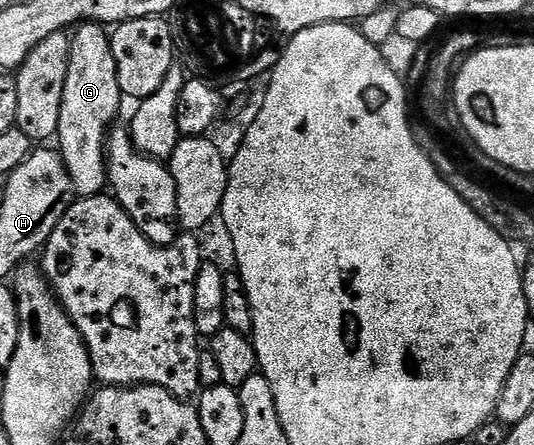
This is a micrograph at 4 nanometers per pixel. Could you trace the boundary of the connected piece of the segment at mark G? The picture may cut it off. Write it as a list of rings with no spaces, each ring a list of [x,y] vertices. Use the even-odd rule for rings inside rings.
[[[97,22],[81,23],[70,34],[68,81],[64,83],[64,104],[60,104],[60,128],[56,135],[56,146],[67,166],[75,195],[91,198],[92,195],[101,194],[107,189],[106,139],[108,131],[115,125],[114,117],[117,116],[122,102],[124,103],[124,95],[120,88],[120,80],[116,76],[116,56],[112,56],[112,44],[107,27]]]

